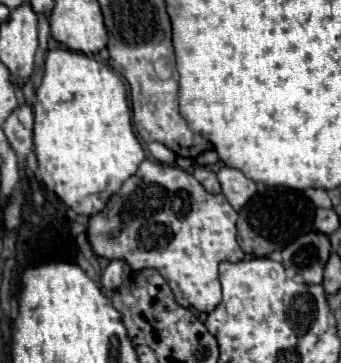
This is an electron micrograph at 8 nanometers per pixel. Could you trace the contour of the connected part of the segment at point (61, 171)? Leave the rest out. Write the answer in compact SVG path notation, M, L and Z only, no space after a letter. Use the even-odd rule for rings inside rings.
M54 49L48 53L44 63L44 77L36 89L34 103L34 145L40 165L40 177L48 189L70 205L78 215L92 217L110 197L120 193L120 185L136 173L138 165L144 161L144 149L134 133L130 107L126 99L126 87L120 75L116 75L110 66L102 65L84 53L70 49Z

